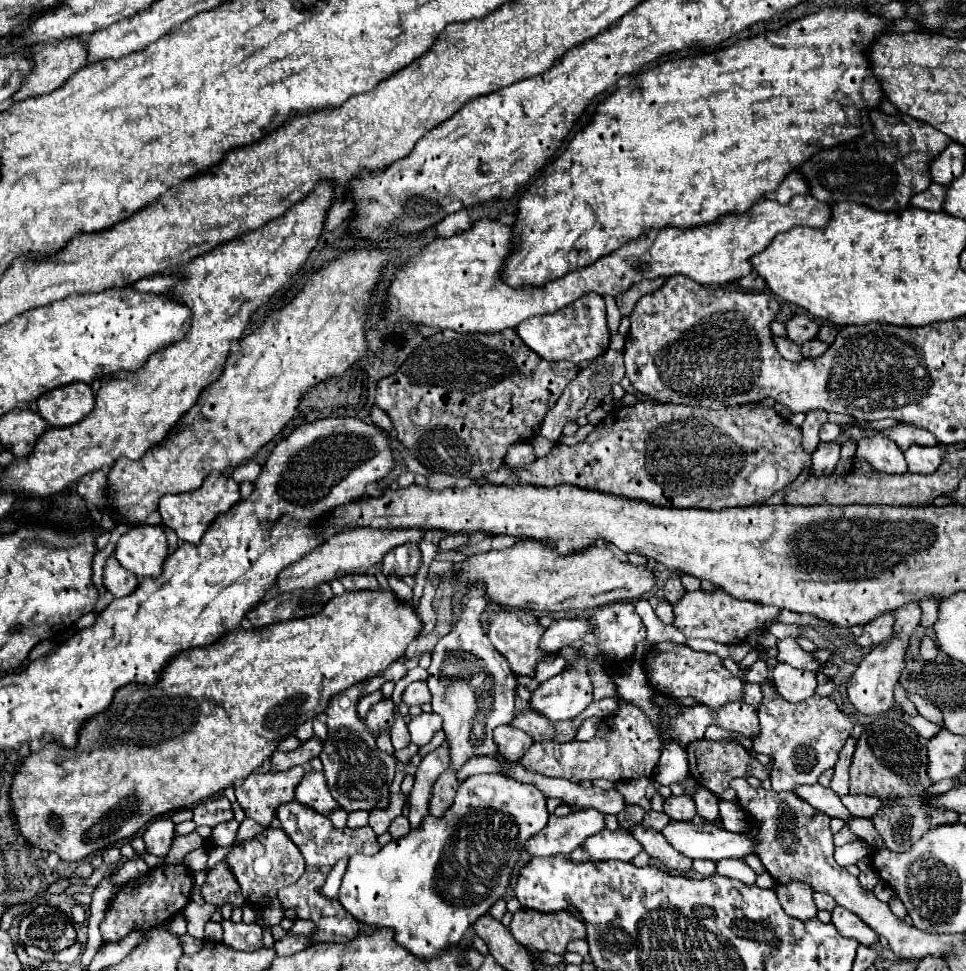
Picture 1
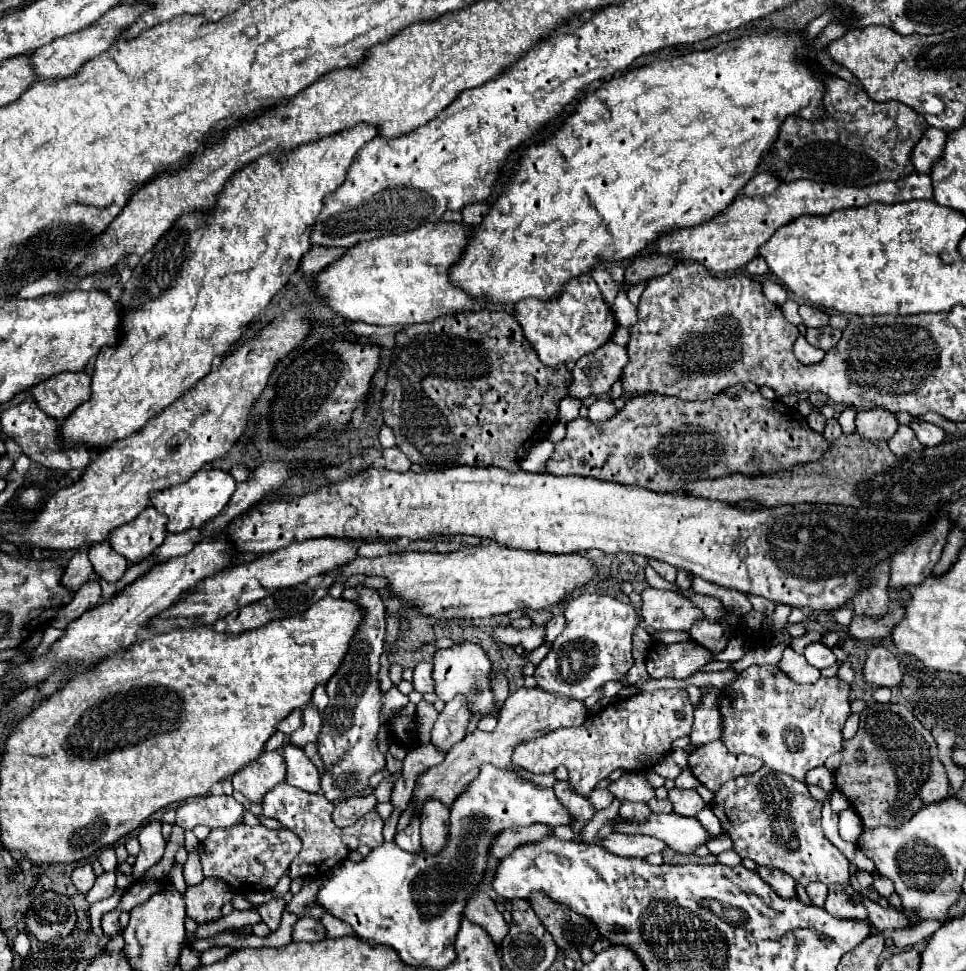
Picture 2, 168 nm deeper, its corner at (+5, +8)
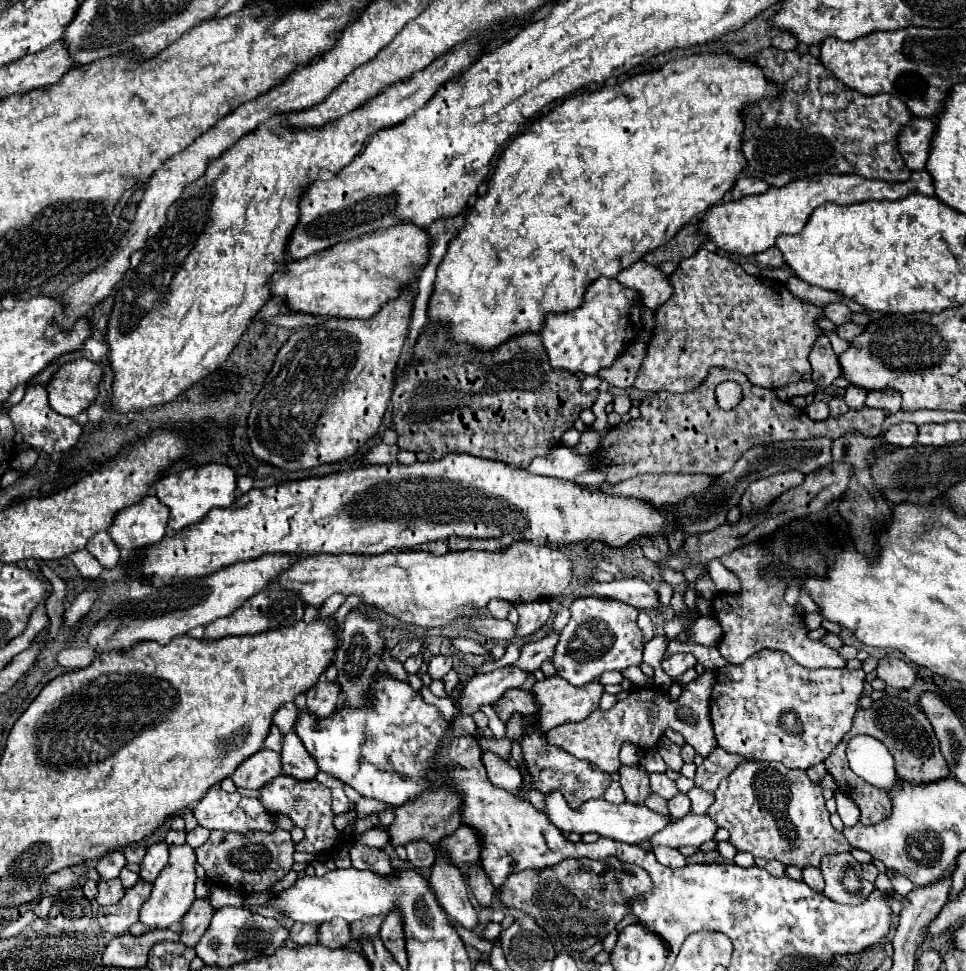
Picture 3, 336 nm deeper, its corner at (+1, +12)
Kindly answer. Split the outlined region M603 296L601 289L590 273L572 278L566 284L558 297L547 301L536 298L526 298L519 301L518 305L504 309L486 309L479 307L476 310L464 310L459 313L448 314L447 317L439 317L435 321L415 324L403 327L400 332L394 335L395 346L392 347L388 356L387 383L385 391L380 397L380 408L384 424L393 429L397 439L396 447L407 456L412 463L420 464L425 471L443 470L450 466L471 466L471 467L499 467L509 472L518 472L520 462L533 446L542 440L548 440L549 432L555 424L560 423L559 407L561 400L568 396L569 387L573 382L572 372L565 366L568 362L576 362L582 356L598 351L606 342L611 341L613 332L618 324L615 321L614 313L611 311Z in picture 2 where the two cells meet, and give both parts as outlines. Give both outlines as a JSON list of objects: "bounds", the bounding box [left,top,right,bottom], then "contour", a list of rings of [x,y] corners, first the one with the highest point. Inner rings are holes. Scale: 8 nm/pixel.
[{"bounds":[511,273,618,367],"contour":[[[590,273],[572,278],[558,297],[547,301],[526,298],[511,308],[511,313],[523,328],[526,340],[531,343],[537,356],[548,367],[576,362],[582,356],[598,351],[611,341],[618,324],[603,296],[601,289]]]},{"bounds":[380,307,573,472],"contour":[[[479,307],[476,310],[464,310],[459,313],[448,314],[447,317],[439,317],[435,321],[415,324],[403,327],[400,332],[394,335],[395,346],[392,347],[388,356],[387,383],[385,391],[380,397],[380,408],[384,424],[393,429],[397,439],[396,447],[407,456],[412,463],[420,464],[425,471],[443,470],[450,466],[471,466],[471,467],[499,467],[509,472],[518,472],[520,462],[533,446],[542,440],[548,440],[549,432],[555,424],[560,423],[559,407],[561,400],[568,396],[569,387],[573,382],[572,372],[564,364],[548,367],[537,356],[537,351],[523,333],[519,321],[511,313],[509,308],[486,309]]]}]

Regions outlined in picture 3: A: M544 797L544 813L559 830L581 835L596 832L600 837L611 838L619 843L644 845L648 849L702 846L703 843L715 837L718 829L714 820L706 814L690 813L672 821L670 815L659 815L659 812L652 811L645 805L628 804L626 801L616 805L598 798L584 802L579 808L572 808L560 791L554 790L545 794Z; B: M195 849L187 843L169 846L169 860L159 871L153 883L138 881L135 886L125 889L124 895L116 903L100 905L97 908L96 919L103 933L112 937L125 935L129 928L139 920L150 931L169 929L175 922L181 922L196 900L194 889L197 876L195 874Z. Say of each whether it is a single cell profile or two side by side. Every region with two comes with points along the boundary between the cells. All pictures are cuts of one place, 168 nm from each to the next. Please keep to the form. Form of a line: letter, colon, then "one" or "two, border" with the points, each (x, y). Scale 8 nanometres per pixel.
A: two, border (672, 821), (652, 835), (644, 845)
B: two, border (153, 883), (150, 894), (138, 910), (138, 919)

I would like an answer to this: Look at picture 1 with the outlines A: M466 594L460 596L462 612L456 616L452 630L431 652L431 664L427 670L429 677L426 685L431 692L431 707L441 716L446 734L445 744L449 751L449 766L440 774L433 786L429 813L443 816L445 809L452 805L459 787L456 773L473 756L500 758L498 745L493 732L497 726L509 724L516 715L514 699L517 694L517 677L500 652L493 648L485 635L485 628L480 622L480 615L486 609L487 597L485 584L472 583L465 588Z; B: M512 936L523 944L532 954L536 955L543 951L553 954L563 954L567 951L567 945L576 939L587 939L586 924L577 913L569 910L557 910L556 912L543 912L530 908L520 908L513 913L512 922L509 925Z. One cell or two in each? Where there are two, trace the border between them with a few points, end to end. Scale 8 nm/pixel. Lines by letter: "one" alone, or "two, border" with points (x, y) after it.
A: one
B: one

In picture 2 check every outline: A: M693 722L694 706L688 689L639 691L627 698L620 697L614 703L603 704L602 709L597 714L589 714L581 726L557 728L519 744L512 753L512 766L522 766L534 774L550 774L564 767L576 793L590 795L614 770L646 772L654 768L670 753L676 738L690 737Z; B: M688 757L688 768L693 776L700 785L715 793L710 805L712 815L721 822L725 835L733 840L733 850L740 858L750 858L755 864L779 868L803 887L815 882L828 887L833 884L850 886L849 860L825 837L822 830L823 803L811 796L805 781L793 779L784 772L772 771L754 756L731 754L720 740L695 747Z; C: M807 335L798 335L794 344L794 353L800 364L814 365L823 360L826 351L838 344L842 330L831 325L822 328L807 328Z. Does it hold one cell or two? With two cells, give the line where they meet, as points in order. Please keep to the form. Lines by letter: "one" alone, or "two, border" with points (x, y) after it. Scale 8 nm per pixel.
A: one
B: two, border (763, 765), (752, 773), (729, 779), (715, 793)
C: two, border (806, 336), (805, 338), (812, 345), (820, 347), (825, 351)

